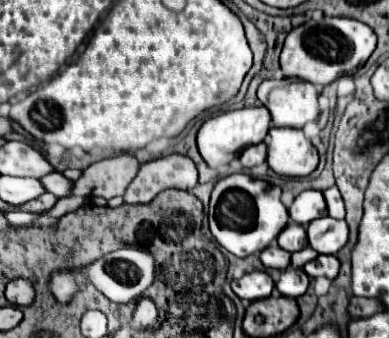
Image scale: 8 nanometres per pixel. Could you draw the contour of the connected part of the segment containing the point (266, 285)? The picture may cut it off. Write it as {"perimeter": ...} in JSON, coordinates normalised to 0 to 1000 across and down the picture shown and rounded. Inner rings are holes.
{"perimeter":[[[653,799],[643,811],[627,811],[617,828],[602,828],[596,858],[607,864],[612,882],[653,893],[668,882],[689,882],[704,858],[704,834],[684,805]]]}

